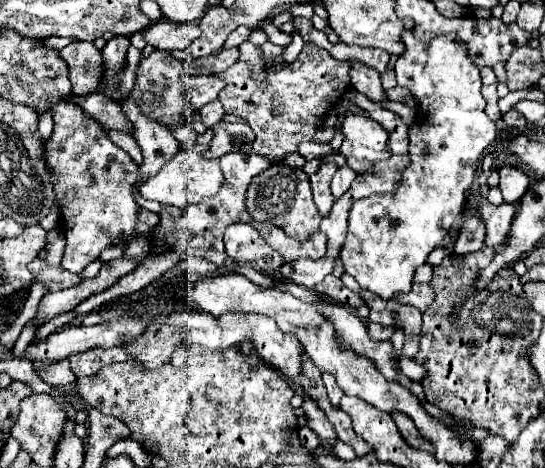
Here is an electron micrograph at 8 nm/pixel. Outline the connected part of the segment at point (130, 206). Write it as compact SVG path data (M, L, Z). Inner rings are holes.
M59 100L53 104L55 130L45 144L47 166L57 174L55 192L63 214L63 234L67 240L63 268L79 274L121 234L149 232L159 224L159 214L147 212L133 200L133 186L139 178L137 164L115 146L105 130L81 108Z

